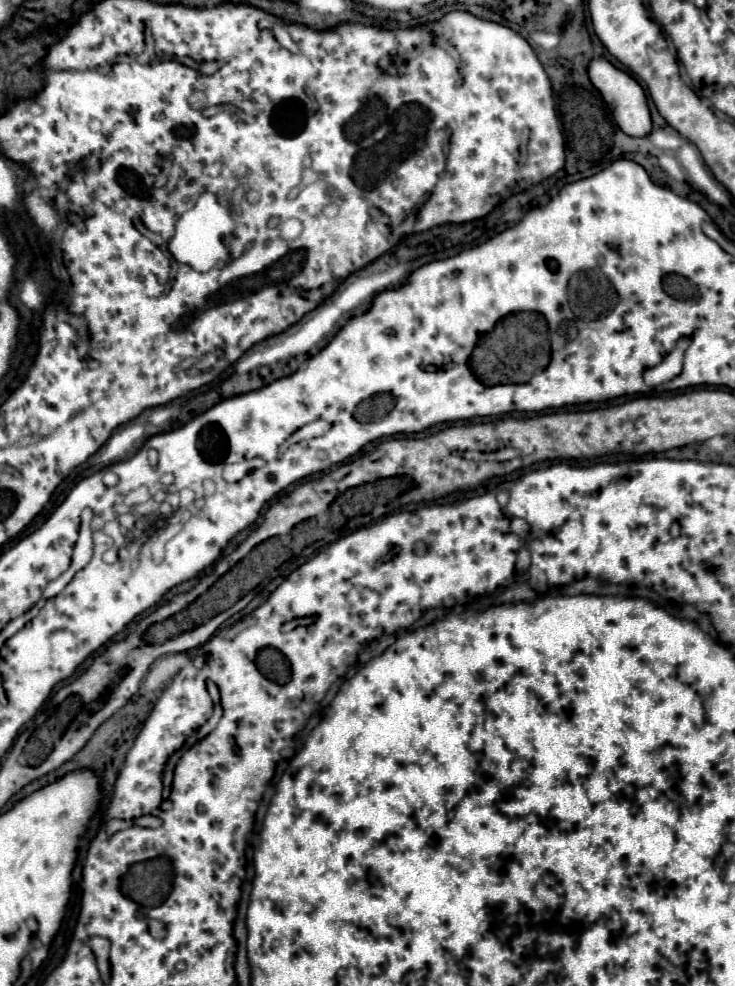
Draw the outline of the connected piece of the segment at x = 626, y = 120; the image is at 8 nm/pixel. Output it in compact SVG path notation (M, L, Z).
M604 57L590 61L588 75L590 75L592 85L600 91L602 99L606 101L608 109L612 111L612 117L614 117L616 125L626 135L630 135L630 137L646 137L650 133L650 129L652 129L652 119L650 119L650 109L648 109L648 101L646 101L646 93L640 87L640 83L634 77L630 77L628 73L620 71L618 67L614 67Z

